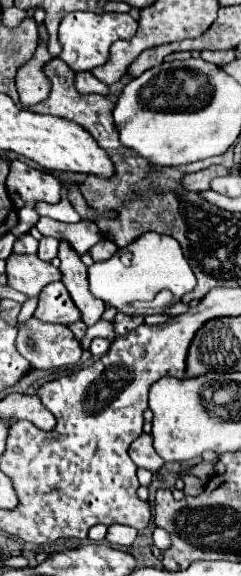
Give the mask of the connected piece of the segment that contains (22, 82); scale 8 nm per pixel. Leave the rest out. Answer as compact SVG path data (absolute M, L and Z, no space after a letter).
M44 23L39 24L38 34L41 43L37 46L37 52L35 52L33 60L29 64L25 64L23 68L19 68L19 72L17 72L17 92L19 92L19 98L21 98L23 106L33 106L33 104L45 100L47 94L49 94L49 80L43 74L41 66L47 60L52 60L55 57L47 54L49 35Z

